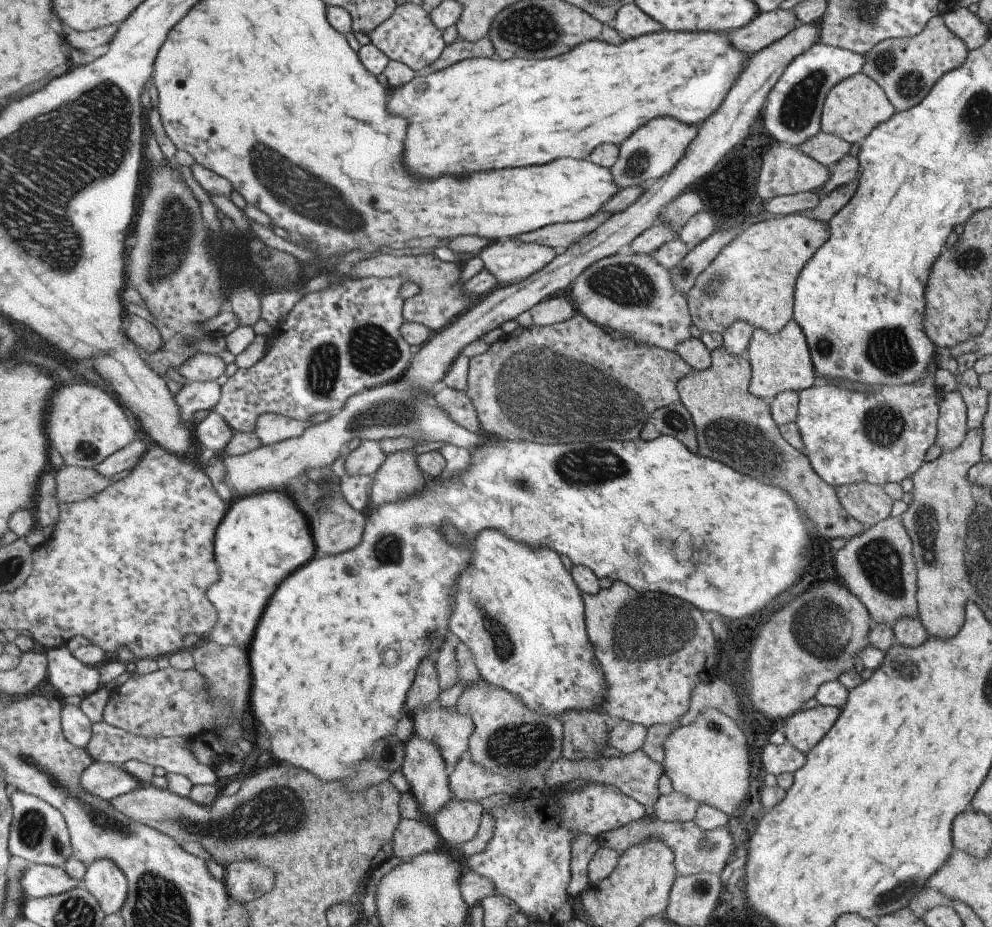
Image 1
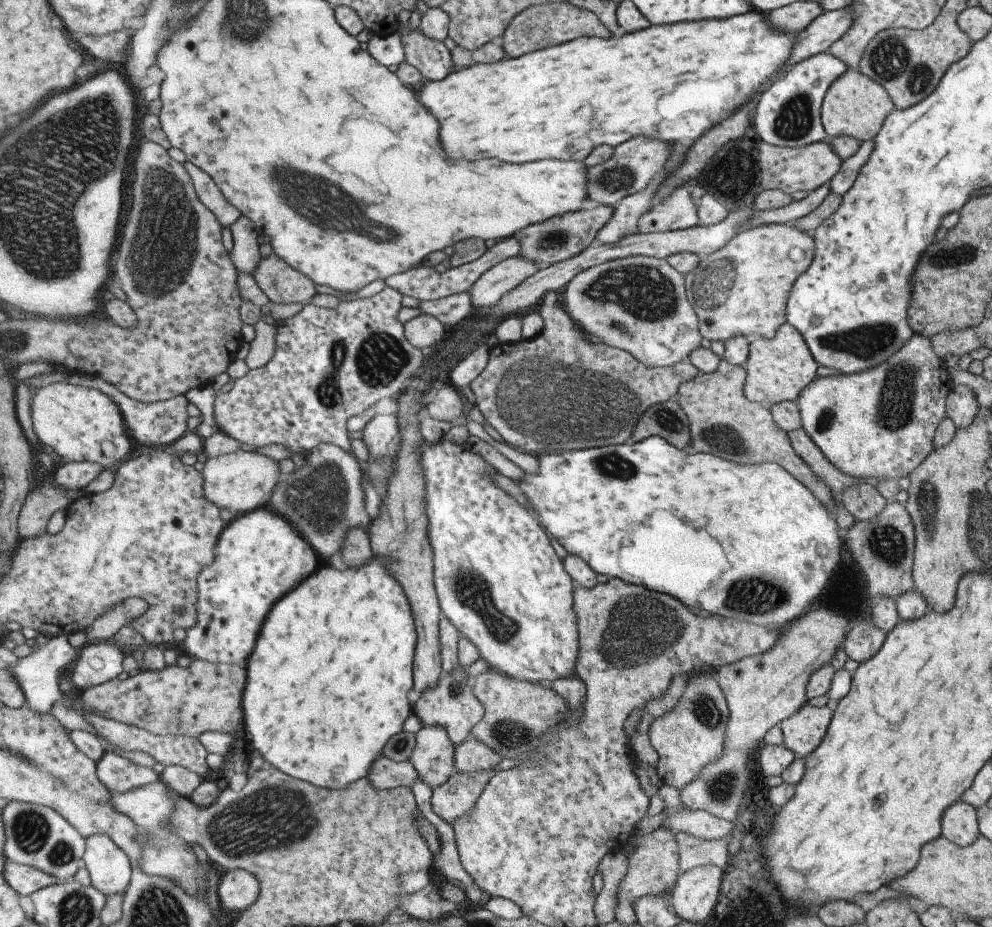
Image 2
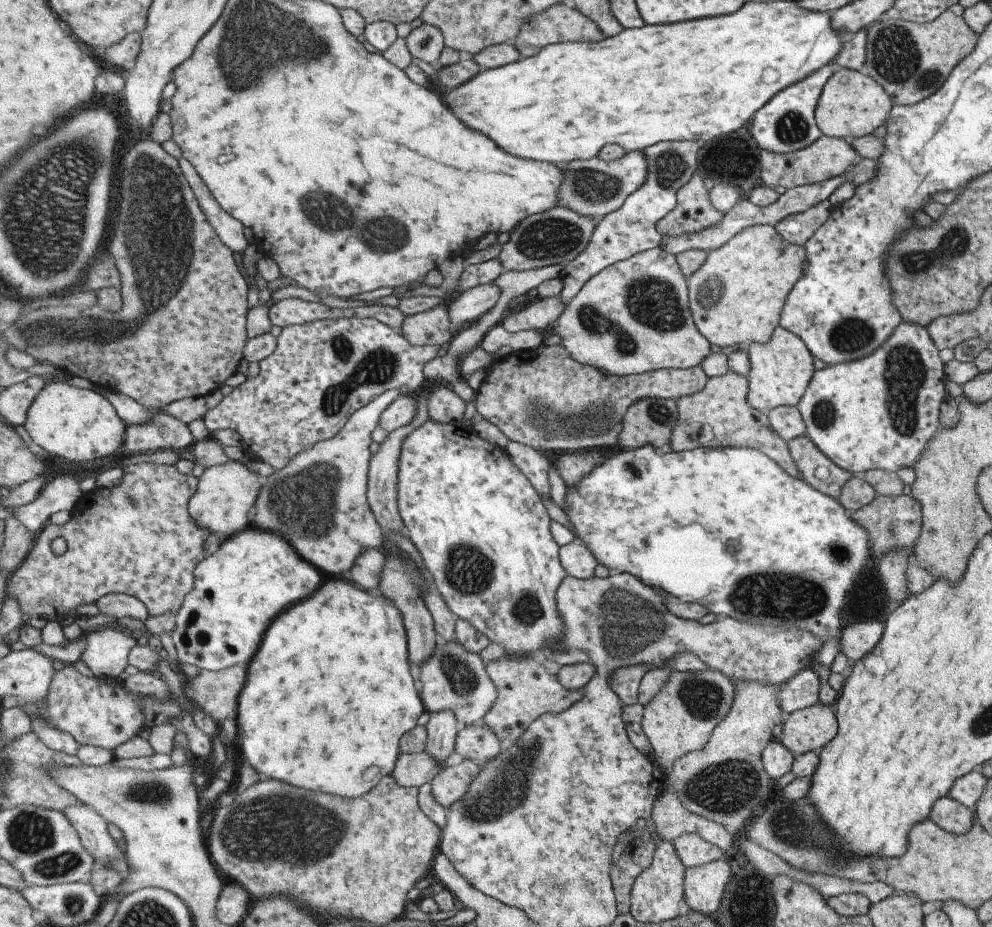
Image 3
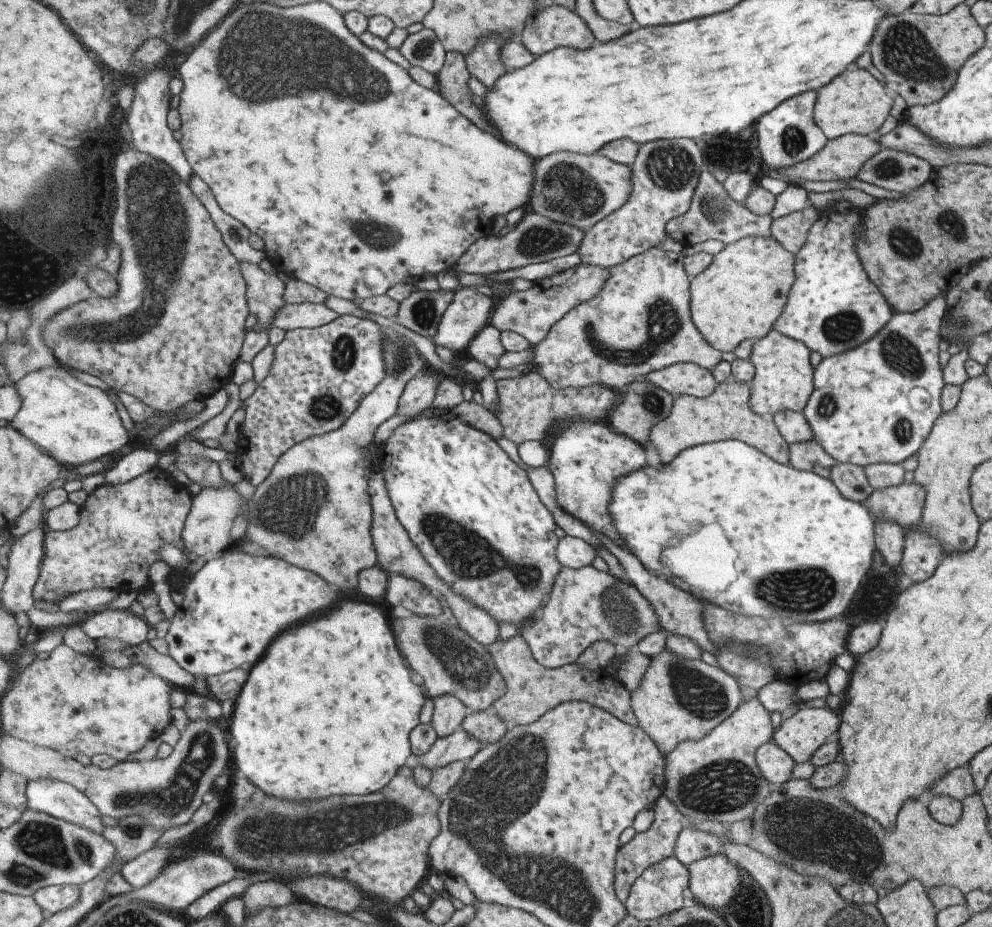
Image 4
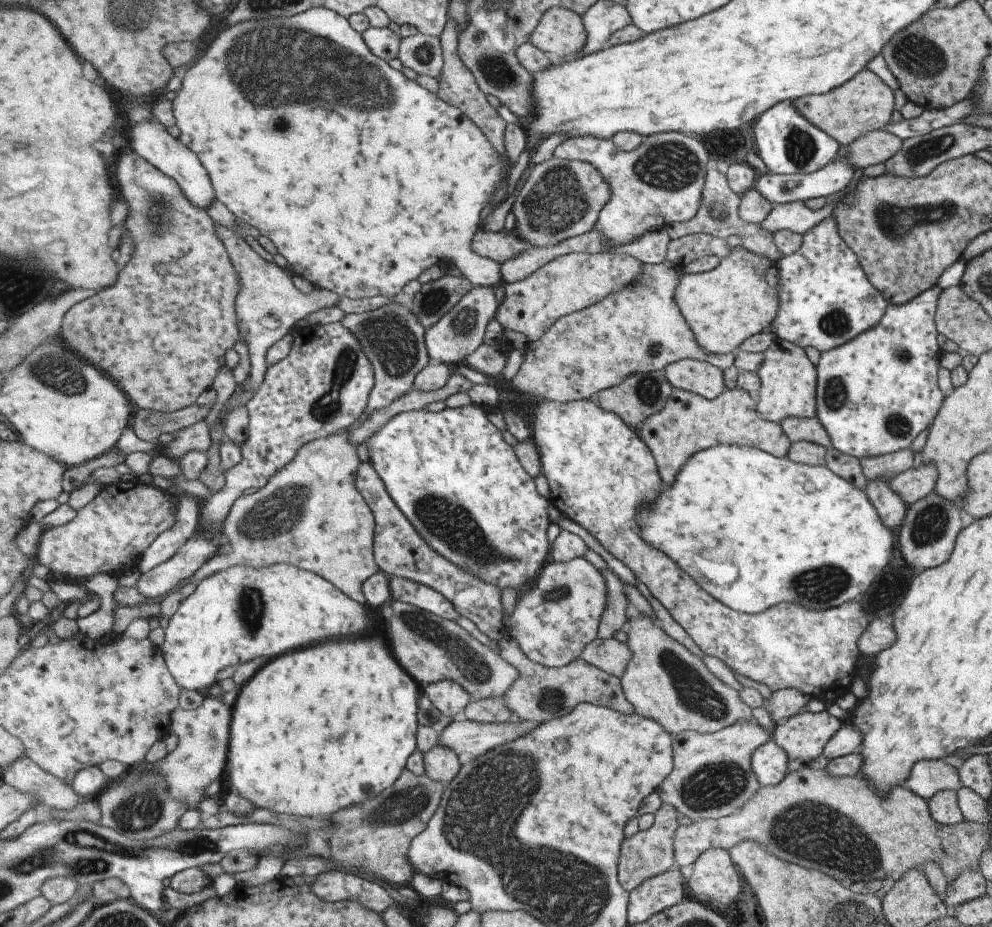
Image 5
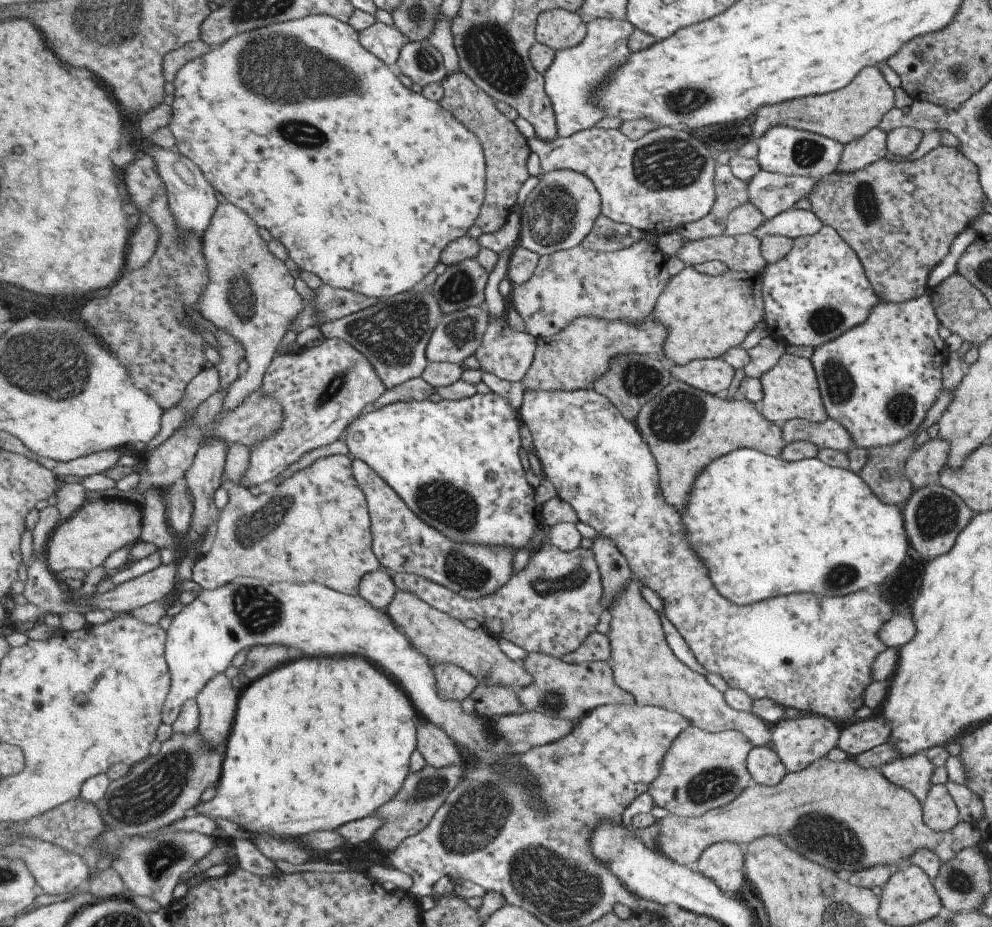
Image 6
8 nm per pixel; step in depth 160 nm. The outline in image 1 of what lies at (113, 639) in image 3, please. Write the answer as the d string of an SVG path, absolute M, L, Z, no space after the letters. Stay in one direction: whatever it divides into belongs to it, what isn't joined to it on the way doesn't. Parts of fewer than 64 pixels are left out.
M66 646L57 648L56 650L48 651L50 659L50 670L48 672L48 682L57 689L61 697L79 696L81 698L93 694L100 686L100 668L94 666L87 666L81 662Z

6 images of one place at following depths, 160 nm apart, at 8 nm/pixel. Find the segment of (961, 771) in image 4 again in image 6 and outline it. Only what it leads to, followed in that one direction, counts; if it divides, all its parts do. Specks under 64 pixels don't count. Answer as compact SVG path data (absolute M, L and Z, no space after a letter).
M915 753L907 758L897 758L885 763L882 775L891 784L904 788L922 803L931 786L933 771L933 764L924 753Z

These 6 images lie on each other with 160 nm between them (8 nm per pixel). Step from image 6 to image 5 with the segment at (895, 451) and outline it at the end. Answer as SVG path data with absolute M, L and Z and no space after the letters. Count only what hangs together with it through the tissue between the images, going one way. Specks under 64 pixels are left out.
M885 480L867 481L864 493L881 524L895 533L902 523L907 505L889 488Z

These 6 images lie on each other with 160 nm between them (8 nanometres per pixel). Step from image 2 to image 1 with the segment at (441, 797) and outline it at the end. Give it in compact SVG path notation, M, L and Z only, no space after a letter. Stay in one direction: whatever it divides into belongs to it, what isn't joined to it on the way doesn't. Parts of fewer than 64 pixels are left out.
M454 800L434 818L439 838L450 849L458 851L478 834L485 808L481 802Z

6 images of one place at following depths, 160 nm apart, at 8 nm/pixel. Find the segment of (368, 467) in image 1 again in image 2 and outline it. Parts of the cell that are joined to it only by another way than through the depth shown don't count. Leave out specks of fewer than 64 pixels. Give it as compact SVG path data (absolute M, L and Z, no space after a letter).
M396 414L375 416L364 428L361 439L368 448L367 462L387 459L393 454L392 447L399 440L399 436L400 424Z

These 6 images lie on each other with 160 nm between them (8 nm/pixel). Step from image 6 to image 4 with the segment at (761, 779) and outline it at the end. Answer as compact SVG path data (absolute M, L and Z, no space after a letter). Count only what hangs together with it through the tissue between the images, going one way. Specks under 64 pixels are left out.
M771 740L756 751L755 759L763 778L771 788L788 781L793 768L793 759Z

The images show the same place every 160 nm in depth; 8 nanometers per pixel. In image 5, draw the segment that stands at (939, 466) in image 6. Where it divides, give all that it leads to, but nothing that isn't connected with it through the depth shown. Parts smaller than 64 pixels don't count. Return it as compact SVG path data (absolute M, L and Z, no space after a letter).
M921 463L917 468L911 467L908 471L895 475L888 485L904 504L909 506L932 492L936 478L936 468L932 464Z

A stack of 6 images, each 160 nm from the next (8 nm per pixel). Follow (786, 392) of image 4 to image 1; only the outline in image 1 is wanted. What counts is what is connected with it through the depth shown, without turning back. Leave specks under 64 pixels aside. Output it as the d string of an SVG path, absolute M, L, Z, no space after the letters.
M791 318L779 332L770 333L762 328L752 330L744 354L751 365L751 380L748 391L753 396L764 399L767 403L780 392L798 393L815 384L818 379L809 358L806 338L799 325Z

